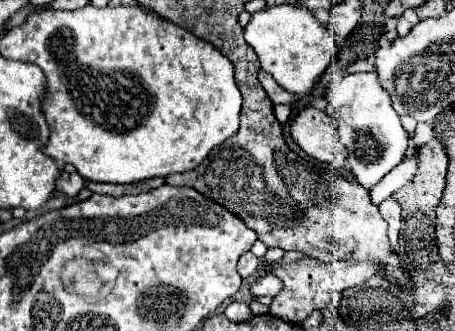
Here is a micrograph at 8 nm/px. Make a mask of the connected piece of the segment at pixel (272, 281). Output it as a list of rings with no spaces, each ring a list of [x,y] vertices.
[[[264,275],[264,277],[260,277],[258,281],[252,283],[250,291],[252,291],[254,297],[260,297],[260,295],[276,297],[282,291],[282,281],[276,275]]]

